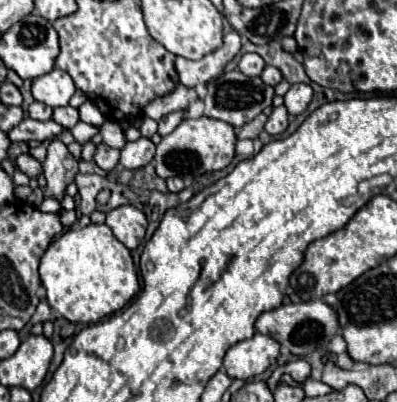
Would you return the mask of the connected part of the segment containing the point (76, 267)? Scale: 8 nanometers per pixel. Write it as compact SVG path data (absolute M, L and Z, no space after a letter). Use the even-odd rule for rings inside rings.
M106 224L70 228L52 240L42 256L40 278L48 304L70 322L98 322L124 308L140 290L138 274L128 248L118 242Z

